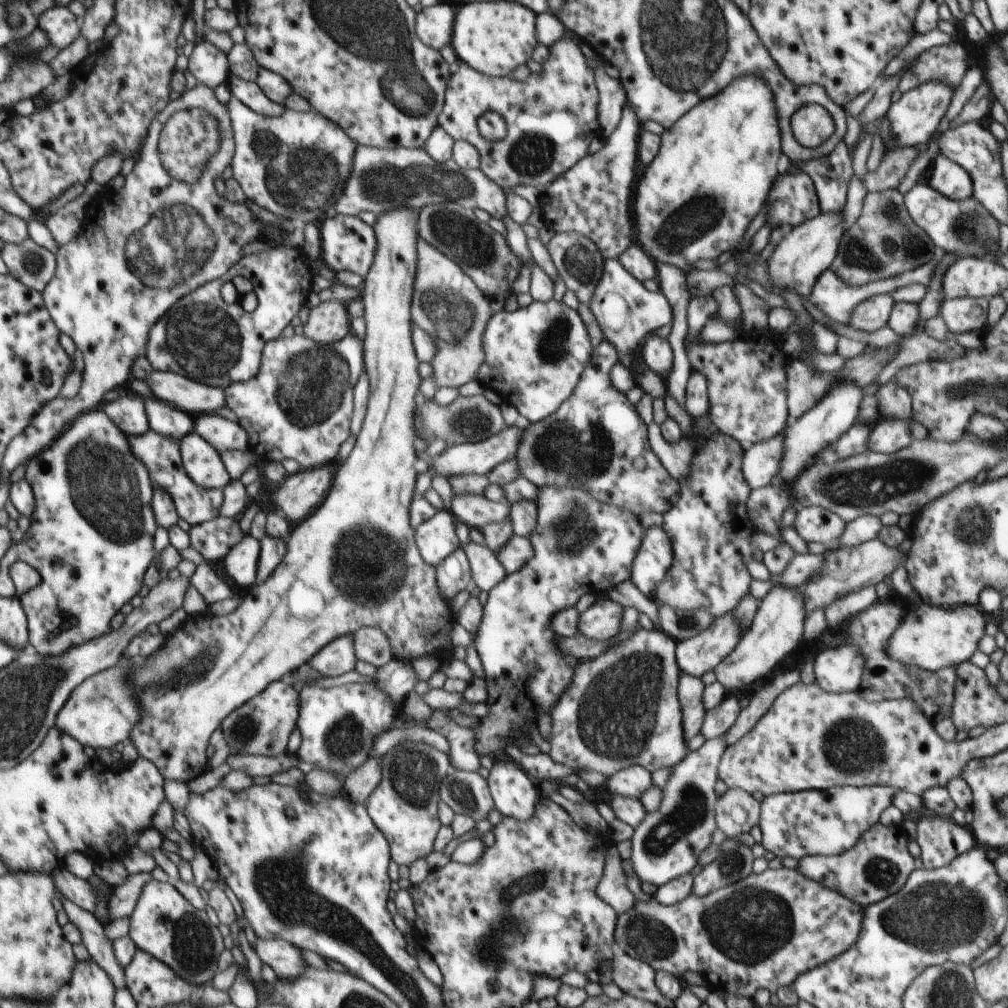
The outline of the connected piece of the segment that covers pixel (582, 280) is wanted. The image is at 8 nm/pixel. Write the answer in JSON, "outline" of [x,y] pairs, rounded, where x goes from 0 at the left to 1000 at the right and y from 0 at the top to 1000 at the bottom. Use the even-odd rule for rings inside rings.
{"outline":[[[556,230],[544,240],[543,243],[544,250],[546,250],[546,255],[554,267],[556,276],[560,279],[563,288],[569,290],[573,299],[577,302],[585,303],[587,299],[587,294],[589,293],[589,288],[597,276],[597,262],[599,257],[597,252],[593,250],[591,242],[585,240],[585,236],[581,236],[579,232],[573,230]]]}

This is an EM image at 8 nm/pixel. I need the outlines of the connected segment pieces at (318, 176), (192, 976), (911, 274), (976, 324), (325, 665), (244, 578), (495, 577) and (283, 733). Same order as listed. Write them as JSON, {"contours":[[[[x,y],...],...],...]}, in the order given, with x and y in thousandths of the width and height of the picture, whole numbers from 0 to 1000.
{"contours":[[[[228,95],[224,107],[233,137],[231,161],[228,161],[231,177],[246,198],[276,215],[286,216],[293,223],[313,220],[330,211],[349,173],[353,151],[353,141],[333,121],[311,109],[297,111],[285,106],[280,115],[255,113],[232,95]]],[[[149,873],[127,910],[127,929],[136,941],[147,944],[153,951],[163,954],[185,974],[201,980],[209,976],[217,964],[216,950],[222,944],[222,931],[216,919],[208,915],[203,903],[194,903],[169,875]]],[[[931,256],[925,258],[925,260],[921,260],[921,262],[917,262],[917,264],[913,264],[913,266],[909,266],[908,268],[897,270],[896,272],[879,276],[878,278],[861,280],[861,282],[857,282],[857,284],[840,284],[839,280],[835,280],[835,276],[831,276],[831,272],[827,272],[827,268],[817,268],[815,272],[812,274],[812,278],[810,278],[810,282],[808,282],[808,286],[804,288],[804,294],[801,296],[823,317],[823,319],[845,323],[845,321],[843,321],[843,319],[845,319],[845,317],[843,317],[843,315],[845,315],[845,310],[847,310],[857,298],[878,291],[884,292],[891,288],[891,286],[906,281],[915,282],[920,286],[921,282],[925,280],[923,274],[927,272],[929,264],[931,264]]],[[[977,295],[937,296],[932,312],[943,333],[973,330],[979,322],[981,298]]],[[[341,629],[321,641],[306,658],[321,672],[332,672],[352,665],[354,654],[350,629]]],[[[244,531],[221,555],[226,571],[243,586],[255,578],[258,551],[259,538]]],[[[466,537],[456,544],[464,554],[469,574],[468,580],[476,583],[479,589],[484,589],[503,571],[490,548],[483,542]]],[[[280,675],[268,677],[259,688],[226,708],[220,716],[222,736],[232,749],[278,750],[285,747],[286,731],[295,722],[297,687]]]]}

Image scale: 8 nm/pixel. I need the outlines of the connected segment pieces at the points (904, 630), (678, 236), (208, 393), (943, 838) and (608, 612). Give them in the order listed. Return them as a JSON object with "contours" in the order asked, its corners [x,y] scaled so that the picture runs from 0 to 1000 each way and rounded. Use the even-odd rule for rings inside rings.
{"contours":[[[[907,593],[906,602],[896,613],[893,621],[881,635],[879,650],[885,655],[919,666],[931,666],[939,662],[948,662],[962,656],[970,644],[972,635],[977,631],[978,615],[968,601],[958,599],[927,603],[919,597],[911,599]]],[[[736,75],[716,93],[697,99],[656,134],[655,149],[639,169],[628,196],[630,240],[651,262],[669,262],[680,271],[688,268],[685,265],[691,258],[713,258],[718,250],[733,245],[740,226],[761,200],[777,153],[768,93],[754,77]]],[[[170,368],[151,369],[151,373],[145,375],[143,378],[150,385],[153,395],[170,401],[178,407],[185,407],[187,411],[192,411],[193,413],[211,411],[224,402],[220,385],[210,385],[210,383],[198,381],[198,379],[194,379],[187,374],[174,371]]],[[[916,810],[909,814],[909,834],[913,838],[917,862],[939,859],[966,839],[964,824],[941,811]]],[[[602,591],[592,595],[581,607],[573,611],[573,630],[581,634],[602,636],[615,626],[618,602]]]]}

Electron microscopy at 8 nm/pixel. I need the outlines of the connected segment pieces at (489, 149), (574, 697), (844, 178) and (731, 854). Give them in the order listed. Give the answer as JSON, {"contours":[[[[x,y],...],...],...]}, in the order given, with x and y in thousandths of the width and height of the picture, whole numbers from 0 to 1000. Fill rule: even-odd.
{"contours":[[[[562,30],[562,36],[556,38],[548,48],[546,48],[546,55],[544,60],[538,63],[536,71],[527,72],[522,79],[512,80],[506,76],[486,76],[470,69],[466,65],[462,64],[459,61],[456,61],[456,67],[452,73],[448,74],[445,78],[442,90],[440,91],[440,105],[438,105],[438,111],[435,113],[435,126],[438,127],[446,137],[452,139],[462,139],[465,143],[468,143],[476,155],[475,168],[486,180],[492,181],[493,185],[499,187],[510,187],[510,185],[522,184],[528,185],[536,188],[540,184],[545,184],[549,180],[552,180],[558,173],[561,173],[565,167],[569,166],[569,163],[580,157],[583,154],[583,147],[590,136],[596,136],[596,127],[593,121],[593,101],[594,90],[591,86],[591,73],[590,69],[582,64],[582,59],[579,57],[575,46],[573,46],[574,37]],[[481,111],[494,111],[500,121],[502,121],[502,135],[498,139],[492,139],[492,141],[486,141],[481,139],[476,133],[473,121],[474,117],[477,117]]],[[[634,622],[622,635],[605,641],[599,649],[574,656],[567,679],[546,704],[548,723],[544,737],[547,743],[543,749],[568,766],[590,764],[603,771],[629,758],[645,767],[655,762],[669,763],[680,752],[682,740],[672,685],[677,668],[671,659],[670,646],[670,636],[658,626]]],[[[834,140],[821,155],[794,161],[794,170],[800,171],[808,181],[814,210],[833,210],[839,204],[846,173],[844,154],[845,150]]],[[[730,830],[718,831],[714,841],[712,851],[698,859],[688,870],[687,883],[690,889],[700,889],[747,866],[749,850],[746,841],[736,837]]]]}

